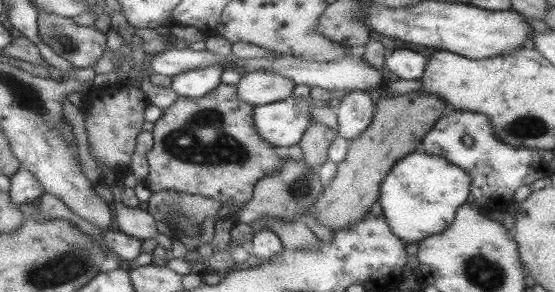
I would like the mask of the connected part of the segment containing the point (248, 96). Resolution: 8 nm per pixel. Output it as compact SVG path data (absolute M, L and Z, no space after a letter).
M263 69L247 72L236 85L239 99L253 106L289 98L296 86L293 80Z

